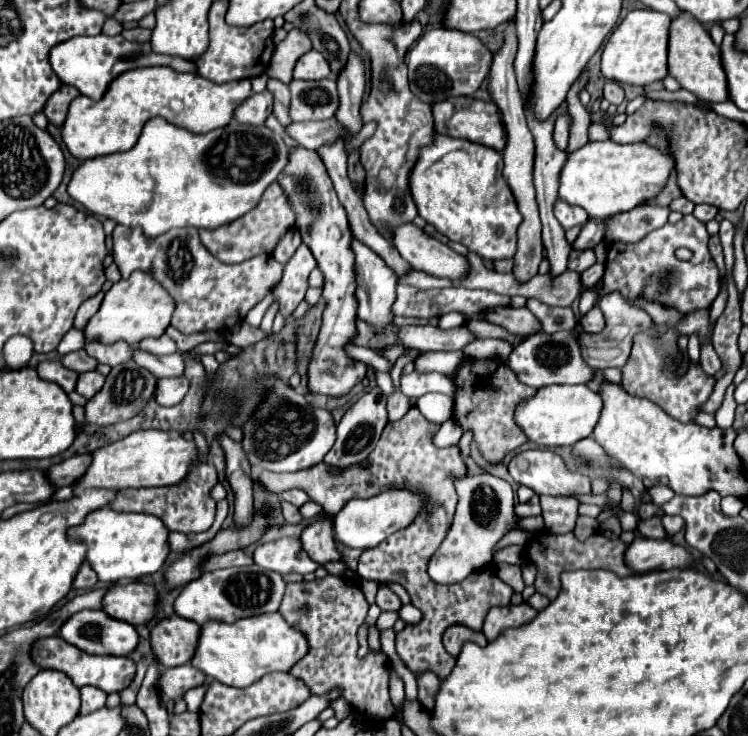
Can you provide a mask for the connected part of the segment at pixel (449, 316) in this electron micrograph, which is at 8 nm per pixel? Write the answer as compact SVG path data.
M452 311L452 313L446 313L444 317L440 317L440 327L442 329L450 329L450 327L460 327L460 325L464 325L464 315L462 313L456 313L456 311Z

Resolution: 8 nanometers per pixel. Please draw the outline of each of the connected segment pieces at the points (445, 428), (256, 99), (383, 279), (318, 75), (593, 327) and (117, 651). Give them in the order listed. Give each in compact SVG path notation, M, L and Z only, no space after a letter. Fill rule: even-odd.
M450 417L448 421L442 423L440 431L438 431L436 437L434 437L434 443L436 443L438 447L448 447L448 445L458 443L460 437L462 437L462 427L458 425L458 421L456 421L456 425L454 425L454 417Z
M268 91L250 95L234 111L234 119L248 125L260 125L266 121L266 117L268 117Z
M352 237L352 251L356 257L354 263L354 275L356 275L356 301L358 301L358 317L372 325L376 331L384 331L384 325L392 323L390 315L390 305L396 299L396 275L392 269L386 265L386 261L374 253L368 245Z
M314 49L302 55L294 69L294 79L324 79L328 75L330 75L328 61L324 59L322 53L316 53Z
M594 305L586 315L582 315L580 325L586 333L600 333L600 329L604 329L604 315L600 313L600 307Z
M80 611L72 615L60 629L60 637L78 649L92 655L132 655L138 647L140 635L134 625L110 617L106 611Z

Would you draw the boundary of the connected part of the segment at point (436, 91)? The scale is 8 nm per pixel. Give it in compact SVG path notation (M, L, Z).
M430 29L420 35L408 53L410 91L424 103L446 101L450 97L472 95L492 65L492 53L472 33L456 29Z

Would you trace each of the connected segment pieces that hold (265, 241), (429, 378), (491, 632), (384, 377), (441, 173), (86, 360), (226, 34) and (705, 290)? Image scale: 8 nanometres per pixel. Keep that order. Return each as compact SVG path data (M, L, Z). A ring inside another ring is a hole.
M272 183L264 191L260 203L254 209L250 209L246 215L226 223L226 225L220 225L216 229L200 229L200 241L222 263L240 263L240 261L246 261L248 257L254 257L260 253L272 253L278 239L292 225L294 225L294 213L290 209L280 185Z
M412 371L408 375L402 375L400 389L406 397L422 397L430 391L440 391L440 393L448 395L450 399L454 399L454 395L456 395L456 385L452 383L452 379L448 375L442 375L442 373Z
M522 601L520 605L506 605L506 607L492 607L484 619L484 635L488 641L496 639L498 633L502 629L508 627L516 627L516 625L524 625L528 623L532 617L536 617L536 609L532 605L528 605L526 601Z
M376 371L376 383L384 395L390 395L394 391L394 385L389 373Z
M442 133L434 135L430 145L420 147L420 155L410 171L410 193L418 207L418 215L432 227L436 227L450 241L466 245L482 259L508 259L516 253L516 229L522 223L522 215L516 207L512 191L502 177L502 153L496 149L472 143L468 139L454 139Z
M84 349L62 355L62 357L60 357L60 363L62 363L64 367L68 367L68 369L76 371L76 373L92 371L92 369L96 369L96 365L98 365L98 361L96 361L96 359L92 359L92 357L88 357L88 353L86 353Z
M216 1L210 7L210 45L208 45L208 53L204 53L204 57L200 57L200 61L196 61L198 65L198 75L218 81L218 83L226 83L226 81L238 81L238 79L250 79L256 77L260 73L264 73L264 63L262 63L262 55L266 51L266 47L270 45L270 37L274 31L274 23L268 21L260 21L256 25L250 27L230 27L224 21L224 13L228 9L228 1Z
M684 215L678 223L666 223L664 227L648 233L638 243L612 243L608 249L606 273L604 273L604 293L620 291L624 297L648 297L664 305L674 305L676 309L698 311L708 309L720 293L720 273L708 253L708 231L706 223L698 221L694 215ZM686 247L692 251L688 261L676 257L676 249Z

